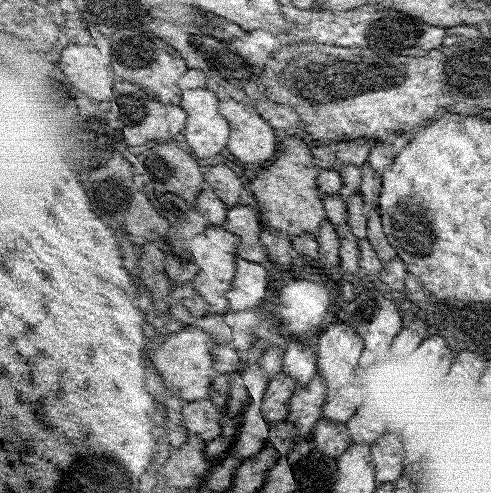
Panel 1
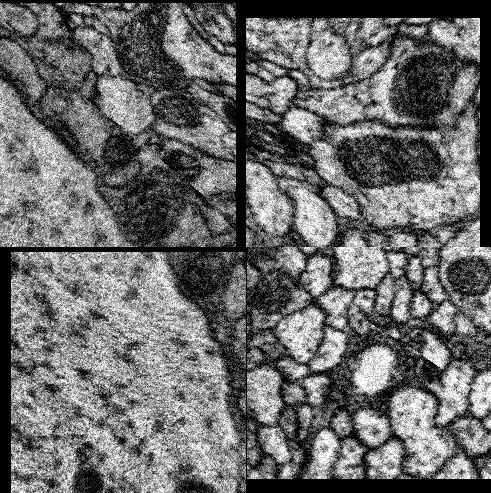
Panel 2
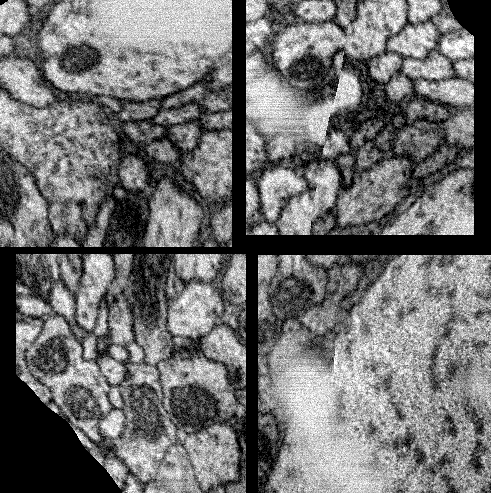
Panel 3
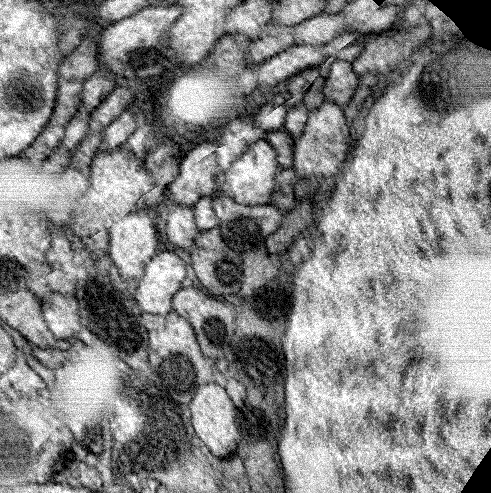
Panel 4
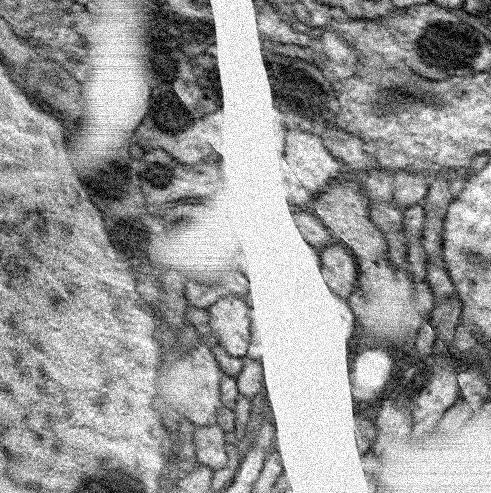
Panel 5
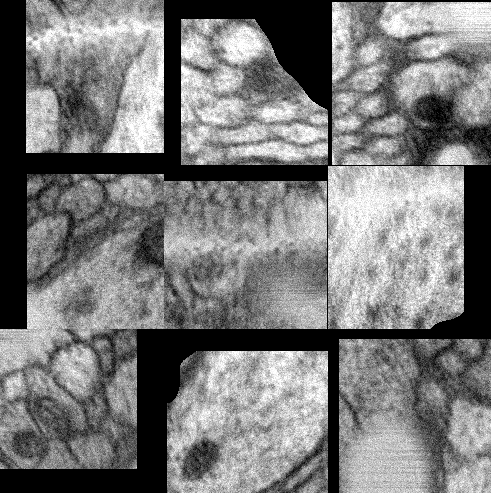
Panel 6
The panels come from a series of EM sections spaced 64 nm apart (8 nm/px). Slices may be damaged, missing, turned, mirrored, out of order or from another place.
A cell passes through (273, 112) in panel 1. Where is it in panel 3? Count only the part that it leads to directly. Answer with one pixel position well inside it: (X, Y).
(132, 173)

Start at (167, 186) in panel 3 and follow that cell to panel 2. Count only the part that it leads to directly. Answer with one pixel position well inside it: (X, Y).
(316, 221)

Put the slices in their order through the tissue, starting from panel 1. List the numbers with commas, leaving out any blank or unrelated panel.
1, 2, 4, 5, 6, 3

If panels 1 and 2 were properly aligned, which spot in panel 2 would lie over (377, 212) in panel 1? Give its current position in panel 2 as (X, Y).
(436, 263)

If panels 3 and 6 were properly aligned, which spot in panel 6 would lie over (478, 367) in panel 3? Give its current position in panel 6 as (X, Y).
(412, 266)

